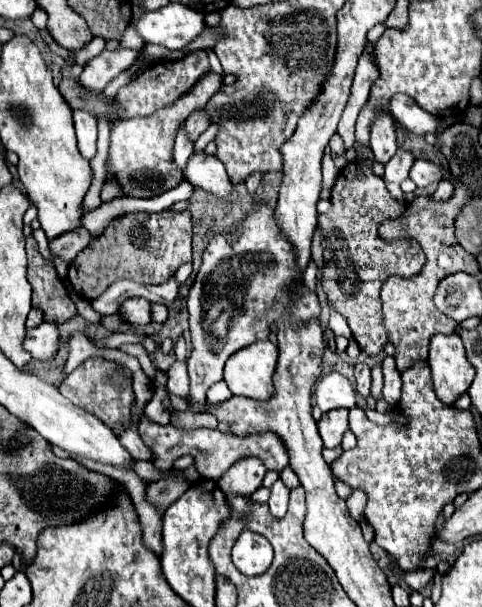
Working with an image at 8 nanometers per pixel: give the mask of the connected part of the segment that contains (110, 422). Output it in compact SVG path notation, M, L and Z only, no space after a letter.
M93 357L93 359L87 359L83 361L73 373L67 375L67 379L59 385L59 393L63 397L67 397L71 403L83 407L85 411L89 411L91 415L99 417L103 423L107 423L107 427L115 427L115 423L123 423L123 427L127 429L133 421L133 405L135 405L135 393L133 393L133 387L131 387L131 381L133 381L133 373L131 369L125 367L127 371L127 383L125 385L111 385L111 379L107 379L107 371L111 371L111 367L107 367L107 363L103 363L101 357Z

